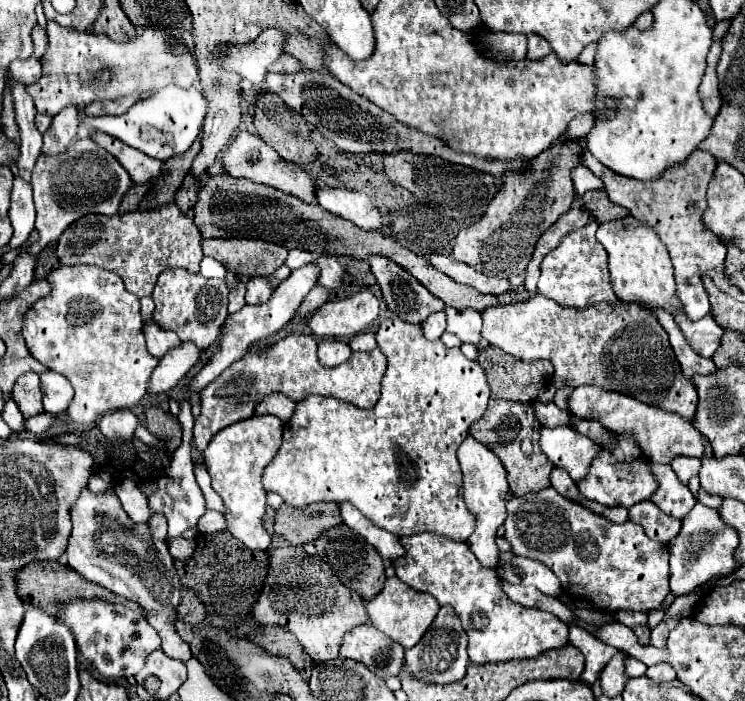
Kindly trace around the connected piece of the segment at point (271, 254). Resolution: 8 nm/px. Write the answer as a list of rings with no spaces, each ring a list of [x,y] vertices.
[[[209,238],[201,242],[203,254],[219,260],[239,278],[265,276],[277,270],[285,258],[287,248],[263,240],[243,238]]]

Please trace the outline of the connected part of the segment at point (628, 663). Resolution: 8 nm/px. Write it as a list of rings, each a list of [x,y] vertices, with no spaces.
[[[625,656],[625,674],[629,678],[635,678],[635,676],[643,676],[647,672],[647,666],[631,656]]]

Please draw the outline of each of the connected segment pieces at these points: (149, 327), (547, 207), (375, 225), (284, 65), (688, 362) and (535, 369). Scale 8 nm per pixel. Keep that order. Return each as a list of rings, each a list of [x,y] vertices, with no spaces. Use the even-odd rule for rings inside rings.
[[[149,322],[143,328],[145,328],[143,334],[145,334],[145,340],[147,340],[147,350],[155,358],[161,358],[171,346],[179,344],[179,338],[173,332],[159,328],[155,322]]]
[[[583,140],[579,144],[553,144],[541,156],[531,160],[527,172],[507,174],[503,190],[491,200],[485,216],[457,234],[453,242],[453,258],[487,276],[511,278],[513,274],[525,272],[541,234],[573,204],[575,190],[569,174],[571,168],[579,164],[579,160],[575,160],[579,148],[585,148]]]
[[[315,186],[315,198],[321,208],[331,214],[337,214],[345,220],[351,220],[363,230],[379,230],[381,228],[381,214],[371,204],[371,200],[353,190],[343,188],[329,188],[329,186]]]
[[[283,54],[277,62],[275,62],[275,72],[297,72],[301,68],[301,64],[293,58],[293,56],[287,56],[287,54]]]
[[[653,312],[653,314],[659,318],[663,328],[667,330],[671,346],[675,350],[675,356],[677,356],[677,360],[681,364],[681,370],[683,370],[685,378],[693,378],[695,374],[707,376],[707,374],[715,372],[713,360],[701,358],[697,352],[693,352],[693,348],[687,344],[687,340],[683,340],[683,332],[679,332],[679,326],[673,320],[673,316],[667,316],[667,312]]]
[[[487,346],[487,348],[479,350],[477,362],[487,374],[491,398],[503,398],[503,400],[515,400],[521,404],[533,404],[537,400],[539,388],[545,388],[553,378],[553,364],[551,362],[547,362],[547,360],[523,362],[523,360],[517,360],[517,358],[505,354],[503,350],[499,350],[495,346]]]

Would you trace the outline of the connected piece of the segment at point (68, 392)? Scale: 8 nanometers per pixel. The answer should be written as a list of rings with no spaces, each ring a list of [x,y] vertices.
[[[53,370],[41,374],[41,392],[43,392],[43,408],[51,414],[61,414],[67,410],[73,400],[73,388],[69,380]]]

